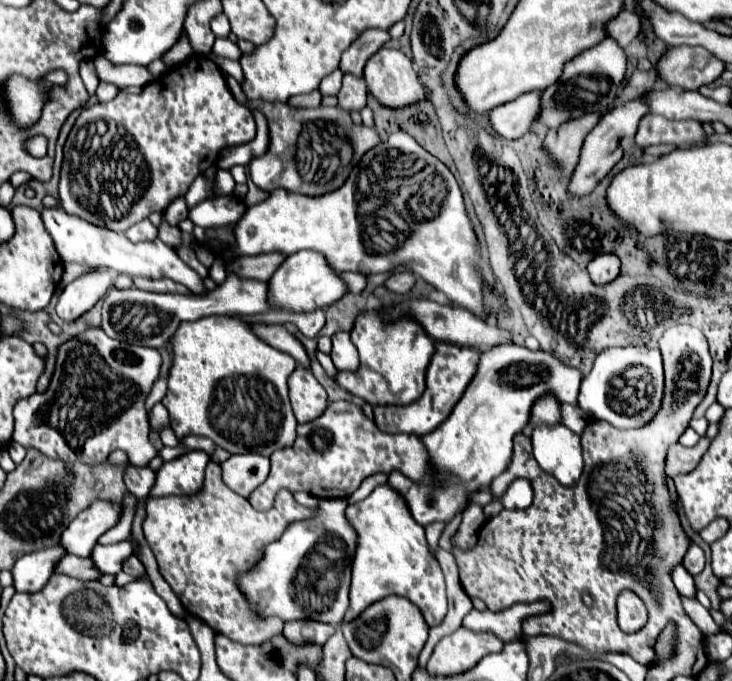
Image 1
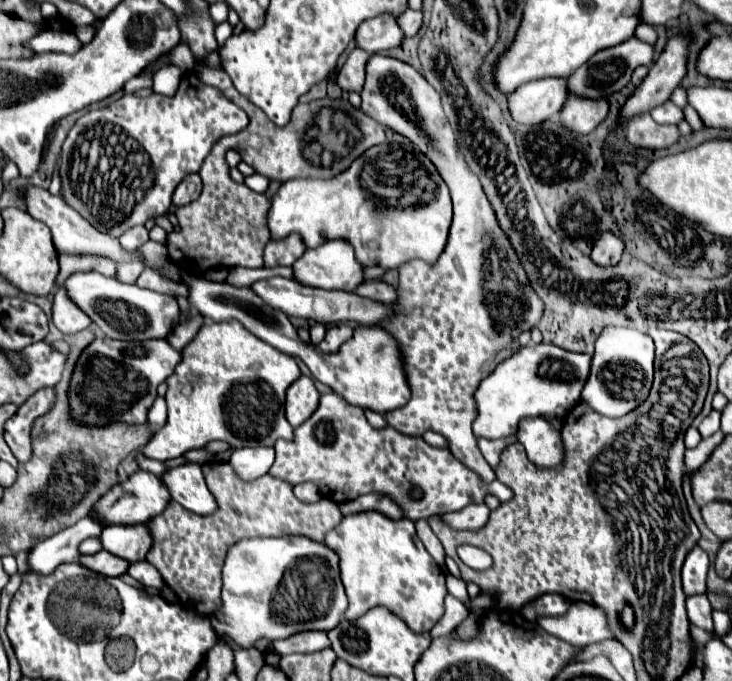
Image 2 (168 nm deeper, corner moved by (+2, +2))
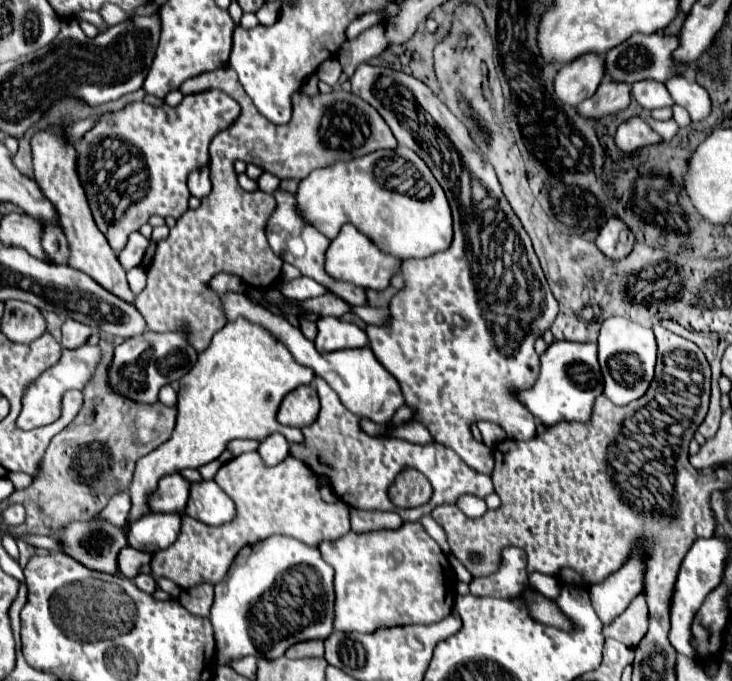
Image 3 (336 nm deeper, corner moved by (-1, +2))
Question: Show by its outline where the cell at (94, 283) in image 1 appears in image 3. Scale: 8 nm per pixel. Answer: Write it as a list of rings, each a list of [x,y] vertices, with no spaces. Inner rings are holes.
[[[65,321],[61,345],[65,349],[77,349],[77,347],[81,347],[81,345],[87,343],[87,339],[91,337],[91,333],[93,333],[93,329],[87,327],[87,325],[81,325],[79,321]]]

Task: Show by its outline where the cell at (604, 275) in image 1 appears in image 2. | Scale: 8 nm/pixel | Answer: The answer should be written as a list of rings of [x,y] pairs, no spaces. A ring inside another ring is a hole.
[[[604,233],[604,235],[596,241],[590,257],[592,257],[592,261],[594,261],[596,265],[600,265],[600,267],[614,267],[614,265],[618,265],[620,257],[622,257],[622,251],[624,251],[622,239],[618,239],[618,237],[612,235],[612,233]]]

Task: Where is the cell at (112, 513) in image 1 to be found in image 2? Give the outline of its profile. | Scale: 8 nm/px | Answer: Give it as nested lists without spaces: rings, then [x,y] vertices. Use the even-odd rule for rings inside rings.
[[[136,471],[128,481],[118,483],[108,493],[104,493],[104,497],[100,497],[100,501],[92,507],[90,517],[94,521],[100,521],[104,527],[108,527],[110,523],[116,523],[116,525],[146,523],[148,519],[162,513],[168,501],[170,501],[170,493],[156,475],[146,473],[146,471]]]

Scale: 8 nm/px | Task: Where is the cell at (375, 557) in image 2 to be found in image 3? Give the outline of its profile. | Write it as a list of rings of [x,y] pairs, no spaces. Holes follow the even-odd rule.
[[[403,523],[397,531],[375,531],[357,535],[349,531],[339,541],[319,545],[321,557],[335,569],[335,631],[373,633],[381,627],[433,625],[453,611],[455,575],[441,547],[425,533],[419,523]]]

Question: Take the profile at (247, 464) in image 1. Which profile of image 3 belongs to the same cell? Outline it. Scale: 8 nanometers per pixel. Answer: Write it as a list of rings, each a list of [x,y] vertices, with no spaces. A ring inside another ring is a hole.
[[[273,433],[261,441],[259,455],[267,465],[277,465],[289,455],[289,441],[281,433]]]

